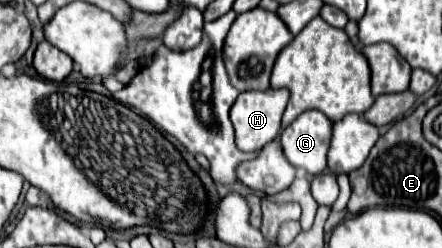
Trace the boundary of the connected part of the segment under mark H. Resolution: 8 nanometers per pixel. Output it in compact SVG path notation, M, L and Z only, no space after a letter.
M266 89L266 91L244 91L238 95L230 109L230 121L236 131L236 145L242 151L258 151L280 133L282 113L288 105L288 89Z

